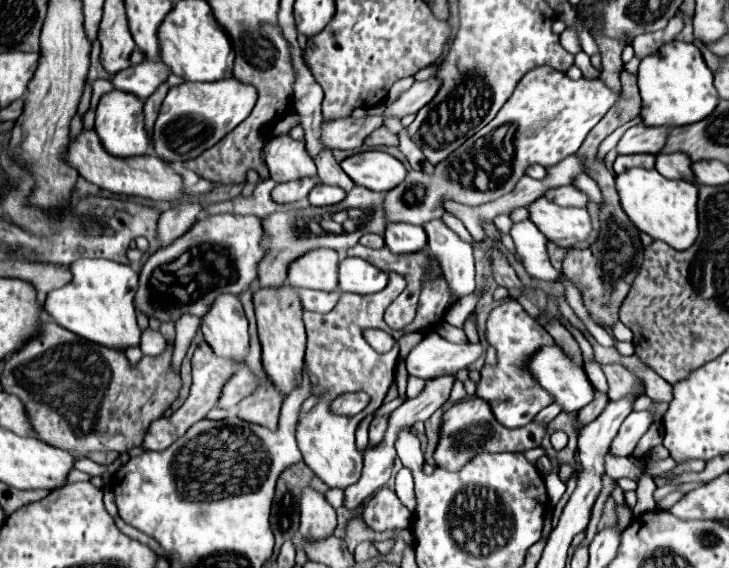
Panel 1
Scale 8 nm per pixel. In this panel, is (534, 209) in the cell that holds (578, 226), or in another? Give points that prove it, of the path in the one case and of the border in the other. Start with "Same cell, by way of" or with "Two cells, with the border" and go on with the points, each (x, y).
Same cell, by way of (544, 219)

